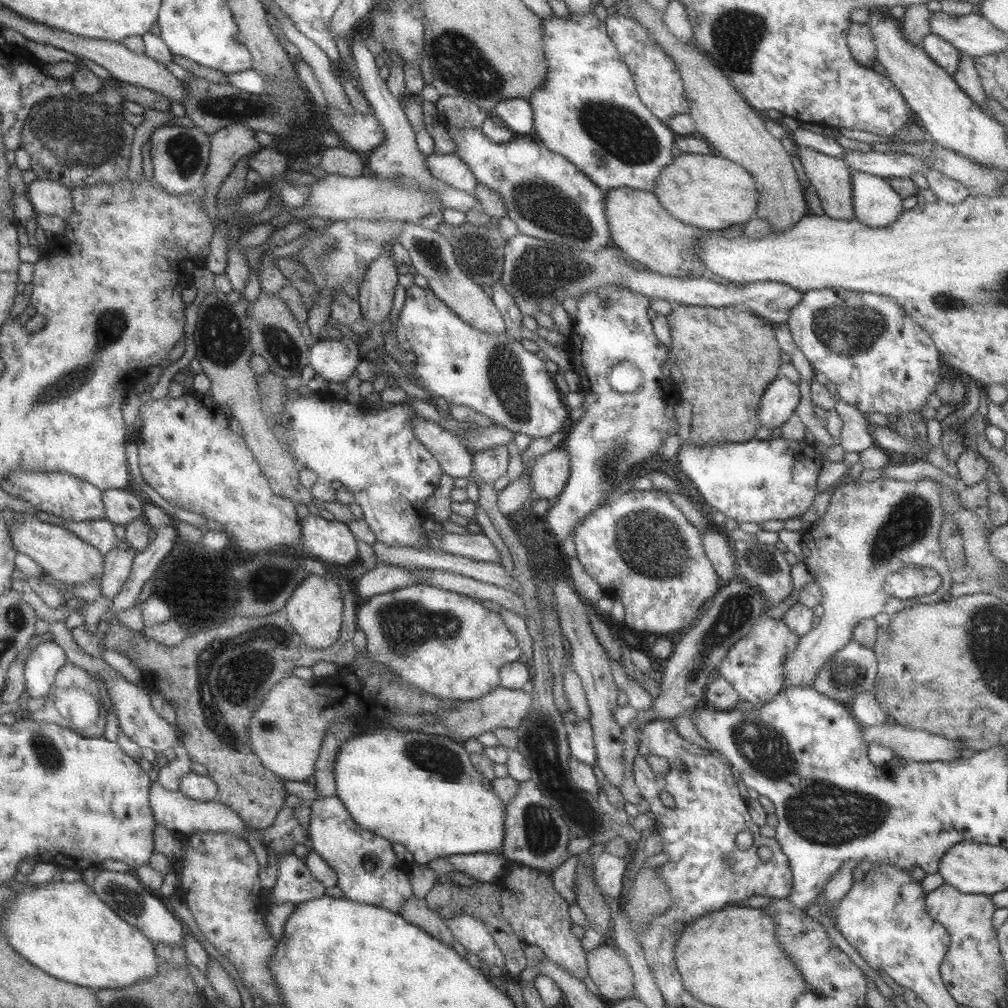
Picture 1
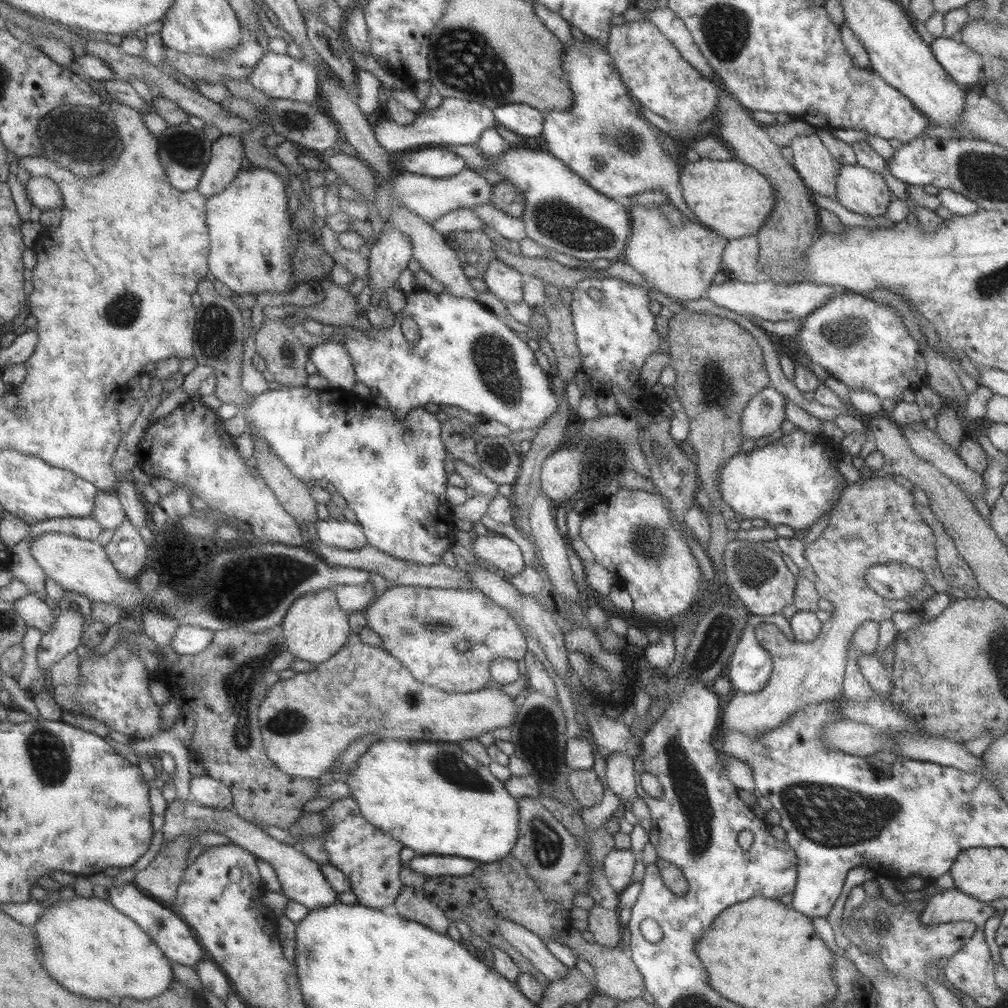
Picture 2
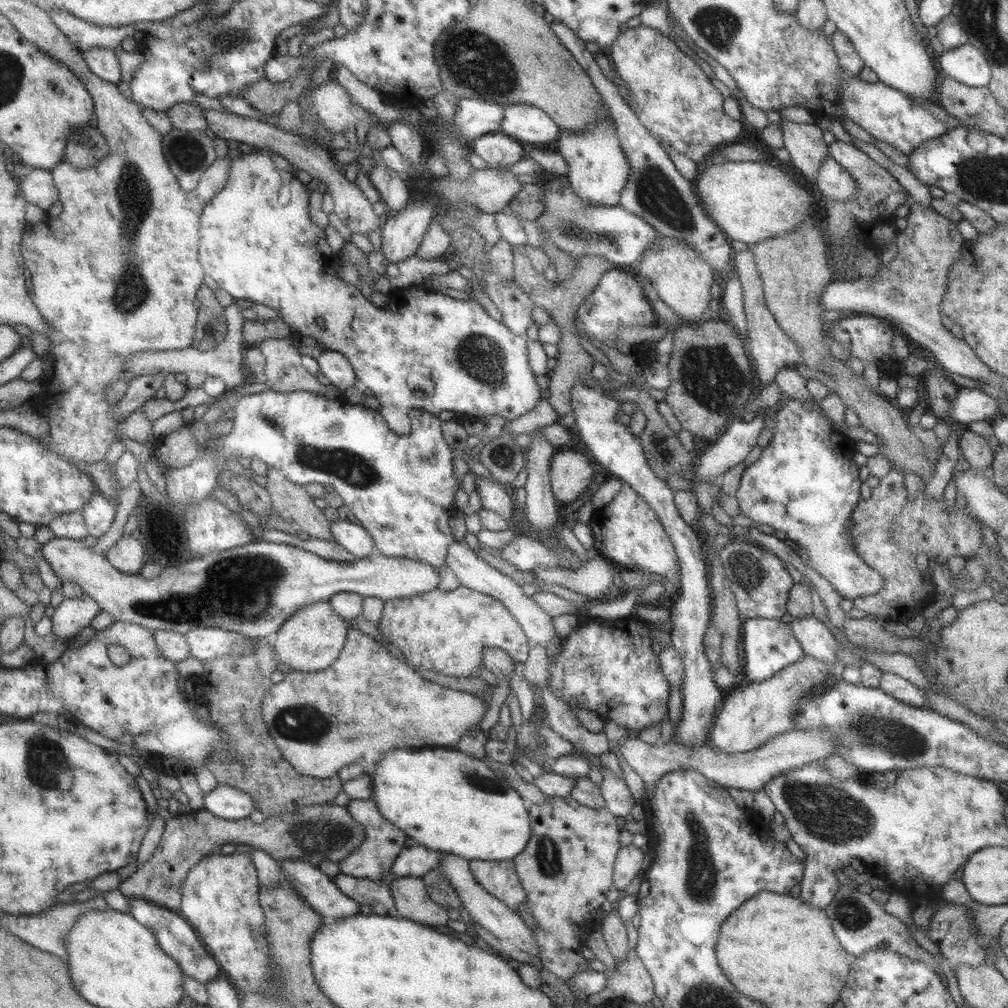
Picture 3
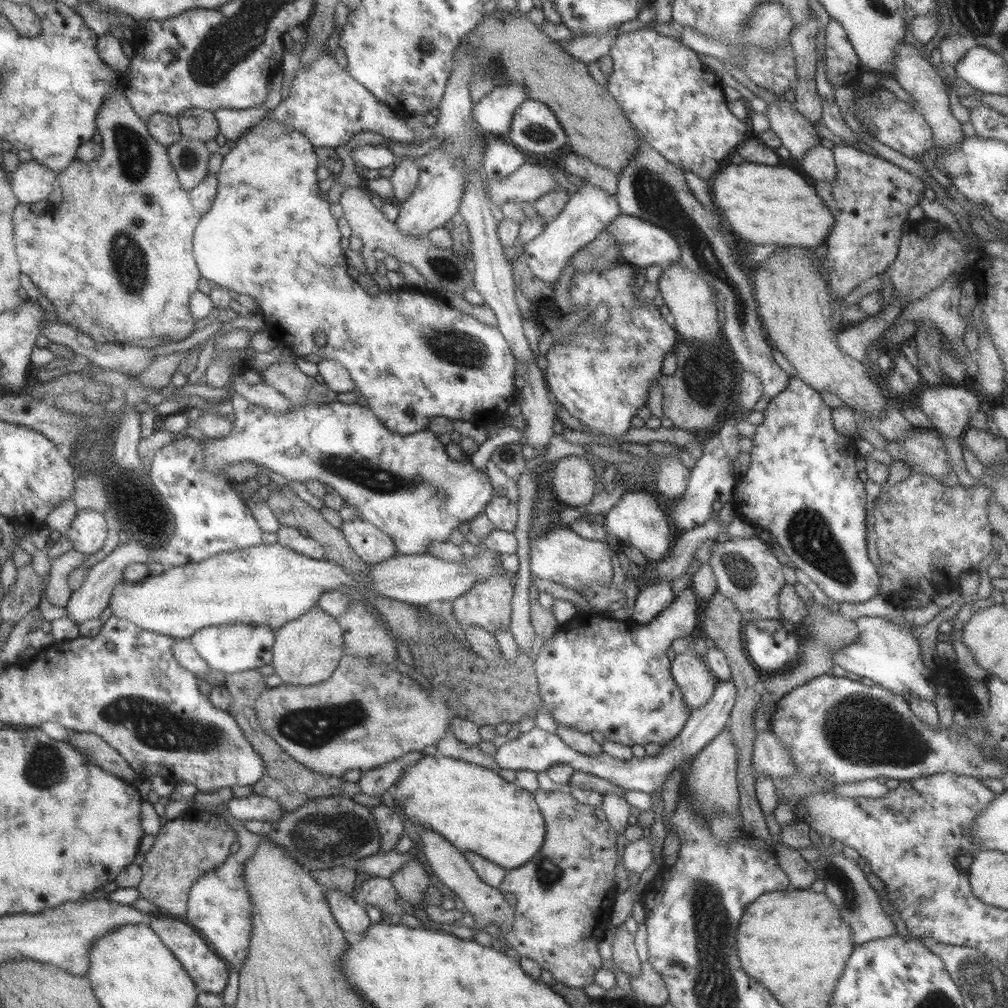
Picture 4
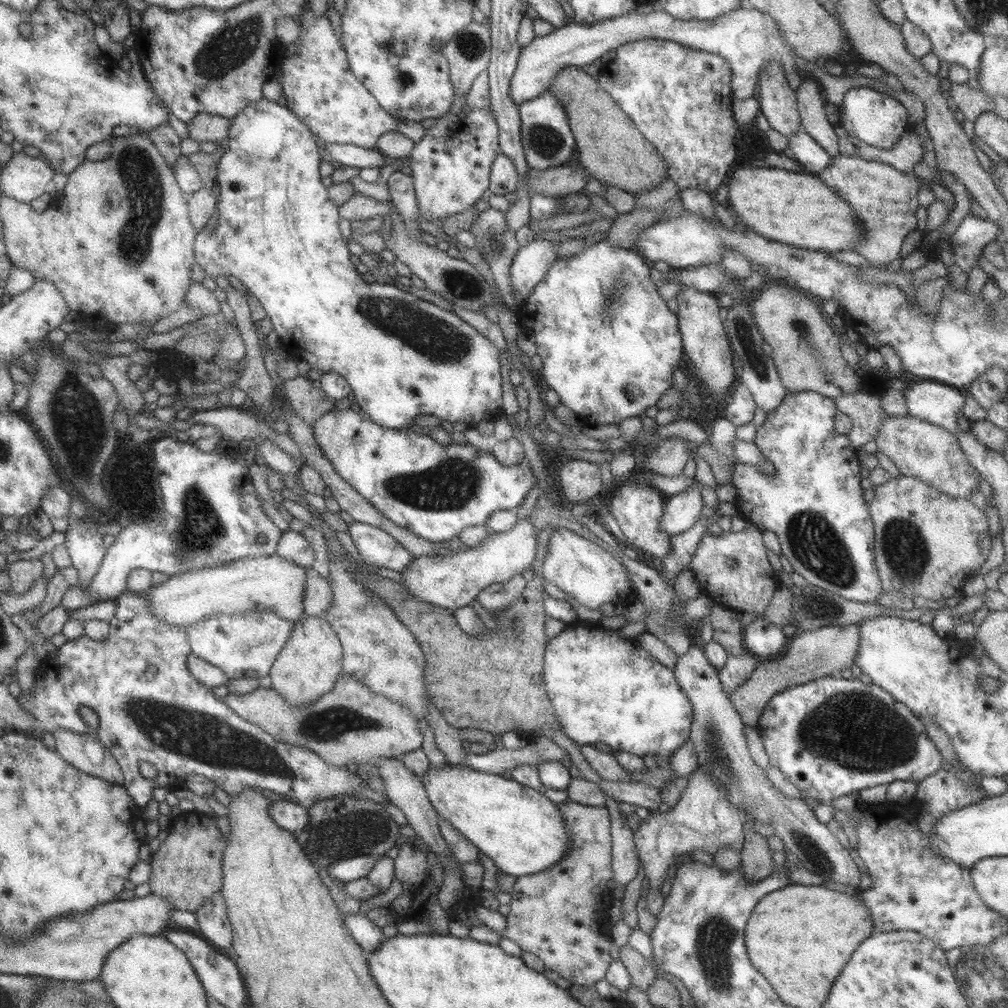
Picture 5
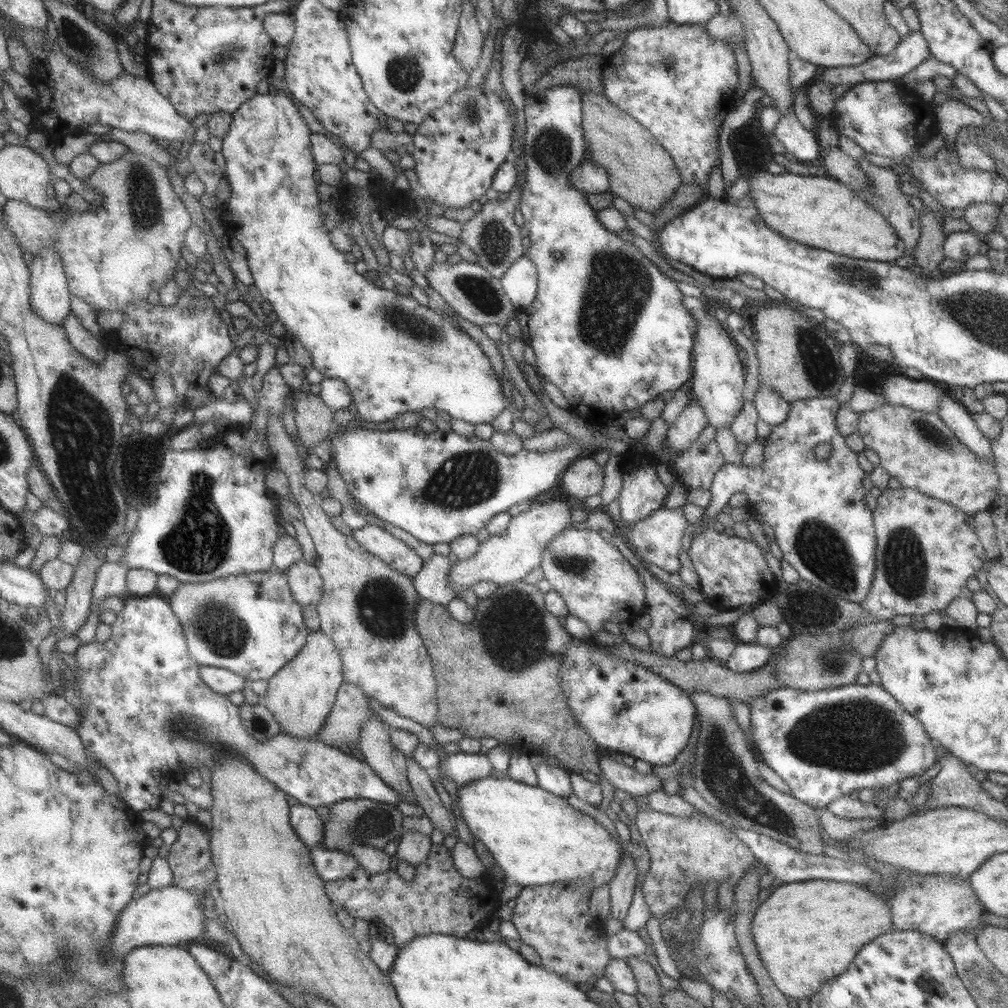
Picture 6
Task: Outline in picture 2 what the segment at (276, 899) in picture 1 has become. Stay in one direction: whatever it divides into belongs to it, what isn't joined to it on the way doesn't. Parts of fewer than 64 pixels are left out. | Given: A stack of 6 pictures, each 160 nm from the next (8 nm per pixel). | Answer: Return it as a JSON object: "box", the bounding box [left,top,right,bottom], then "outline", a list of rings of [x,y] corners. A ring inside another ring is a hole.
{"box":[162,799,338,910],"outline":[[[173,799],[166,804],[163,812],[162,840],[173,840],[184,832],[191,833],[192,830],[205,830],[215,834],[227,836],[230,842],[250,852],[256,858],[267,862],[275,871],[277,880],[281,885],[282,893],[289,899],[299,902],[308,910],[321,908],[328,904],[338,902],[335,892],[325,880],[319,865],[302,852],[296,846],[281,843],[267,835],[254,823],[247,822],[237,815],[233,810],[206,807],[194,800],[178,801]]]}

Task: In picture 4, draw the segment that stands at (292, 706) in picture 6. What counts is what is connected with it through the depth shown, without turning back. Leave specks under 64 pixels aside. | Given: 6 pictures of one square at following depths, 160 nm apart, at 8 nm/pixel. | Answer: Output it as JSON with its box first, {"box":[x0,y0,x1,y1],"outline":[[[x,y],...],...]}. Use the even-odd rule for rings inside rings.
{"box":[272,607,343,685],"outline":[[[313,607],[274,632],[272,662],[281,682],[292,685],[312,685],[328,679],[343,656],[343,635],[337,621]]]}

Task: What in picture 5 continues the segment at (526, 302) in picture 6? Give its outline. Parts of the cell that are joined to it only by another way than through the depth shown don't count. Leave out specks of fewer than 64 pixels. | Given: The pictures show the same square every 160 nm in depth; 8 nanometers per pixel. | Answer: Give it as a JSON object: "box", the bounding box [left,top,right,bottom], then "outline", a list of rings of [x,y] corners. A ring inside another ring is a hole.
{"box":[510,238,559,305],"outline":[[[534,238],[515,254],[510,266],[510,283],[516,302],[522,305],[532,288],[547,274],[553,261],[559,258],[553,248],[558,241],[557,238],[553,242]]]}

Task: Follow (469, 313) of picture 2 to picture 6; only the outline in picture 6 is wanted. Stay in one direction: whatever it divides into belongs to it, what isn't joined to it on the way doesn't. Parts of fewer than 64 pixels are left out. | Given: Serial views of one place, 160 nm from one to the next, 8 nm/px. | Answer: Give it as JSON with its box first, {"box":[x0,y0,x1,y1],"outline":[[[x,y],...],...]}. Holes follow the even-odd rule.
{"box":[217,87,510,426],"outline":[[[285,87],[279,89],[278,91],[264,89],[262,93],[256,93],[249,102],[241,104],[239,109],[232,114],[231,125],[223,139],[221,139],[221,154],[223,154],[225,160],[225,170],[223,170],[222,177],[229,183],[231,192],[226,203],[217,205],[220,219],[224,224],[223,236],[229,234],[245,250],[245,259],[248,262],[247,268],[252,276],[252,284],[259,290],[264,305],[270,304],[272,306],[272,319],[279,320],[289,334],[297,337],[305,350],[310,353],[311,366],[318,369],[323,377],[341,380],[347,386],[352,396],[352,403],[356,406],[355,412],[366,425],[385,426],[405,412],[419,413],[422,408],[433,408],[436,412],[441,410],[441,412],[446,412],[452,419],[464,420],[474,425],[483,422],[490,423],[493,417],[497,416],[497,413],[500,413],[503,409],[510,412],[507,407],[507,399],[503,397],[502,388],[497,381],[498,378],[493,373],[485,352],[477,342],[474,342],[467,333],[459,330],[429,307],[418,304],[411,295],[397,293],[390,286],[389,289],[373,286],[365,275],[363,276],[363,274],[355,271],[353,264],[345,261],[345,253],[339,252],[331,244],[329,231],[321,221],[321,200],[319,193],[315,190],[316,183],[313,180],[316,164],[313,162],[311,146],[309,146],[309,138],[312,132],[309,131],[307,124],[295,109],[291,100],[285,93],[282,93]]]}

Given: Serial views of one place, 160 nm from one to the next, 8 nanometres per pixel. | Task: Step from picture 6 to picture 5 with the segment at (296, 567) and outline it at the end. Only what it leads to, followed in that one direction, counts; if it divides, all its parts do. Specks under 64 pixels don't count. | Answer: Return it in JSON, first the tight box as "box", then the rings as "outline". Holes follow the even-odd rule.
{"box":[303,567,331,616],"outline":[[[311,567],[306,568],[305,589],[303,589],[303,615],[323,616],[331,605],[331,588]]]}

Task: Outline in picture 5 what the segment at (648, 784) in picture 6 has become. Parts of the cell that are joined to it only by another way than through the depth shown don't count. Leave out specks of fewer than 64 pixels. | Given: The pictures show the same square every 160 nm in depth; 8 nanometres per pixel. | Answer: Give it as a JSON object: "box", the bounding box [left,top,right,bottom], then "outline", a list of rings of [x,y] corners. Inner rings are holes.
{"box":[578,745,633,782],"outline":[[[578,745],[585,762],[601,777],[612,781],[633,782],[632,775],[613,758],[612,754],[597,750],[594,745]]]}

